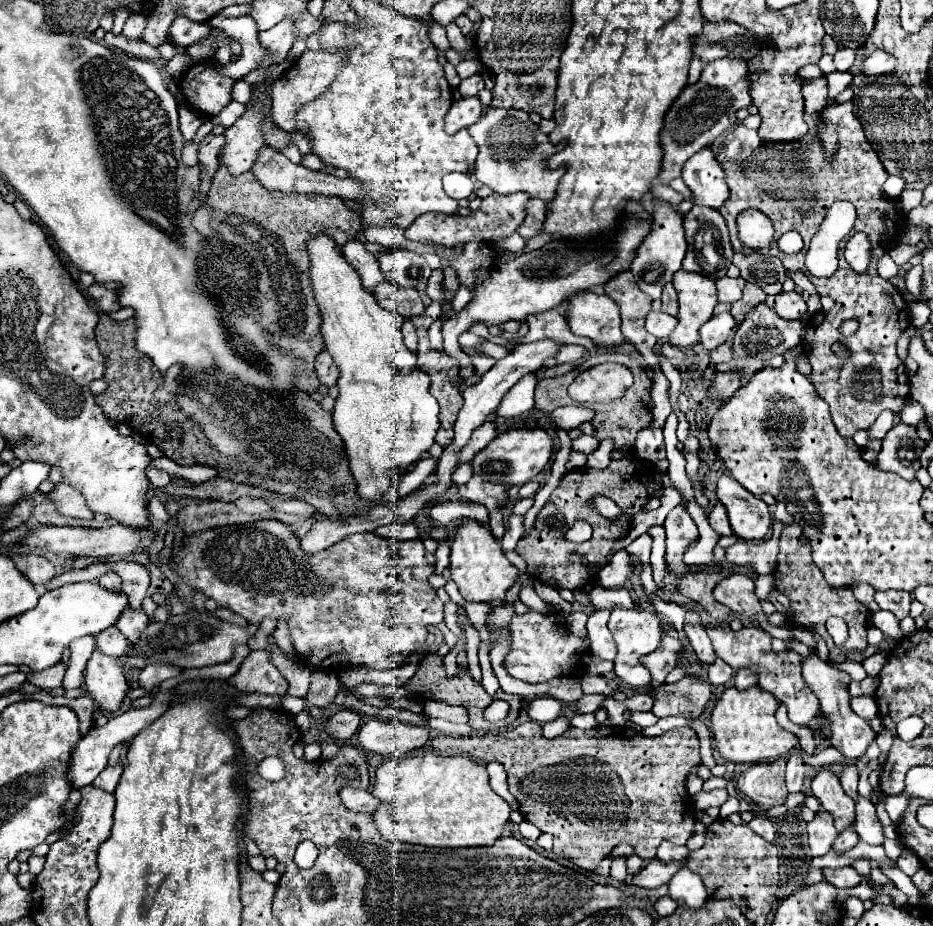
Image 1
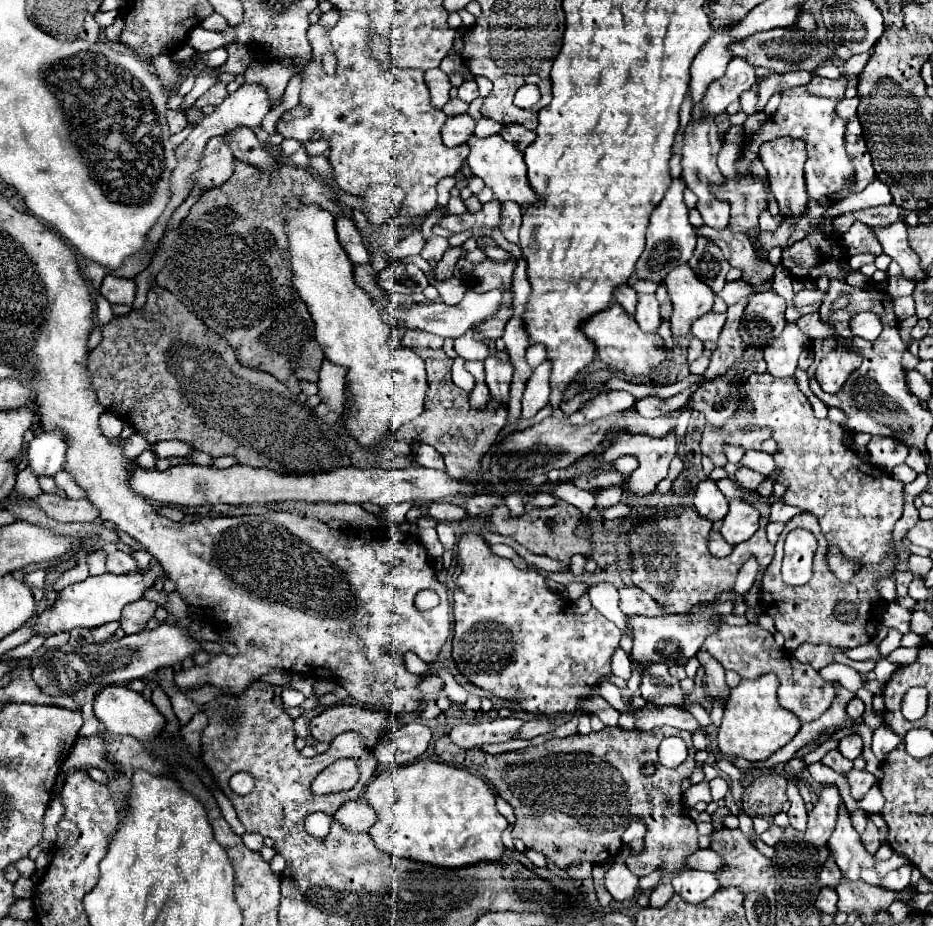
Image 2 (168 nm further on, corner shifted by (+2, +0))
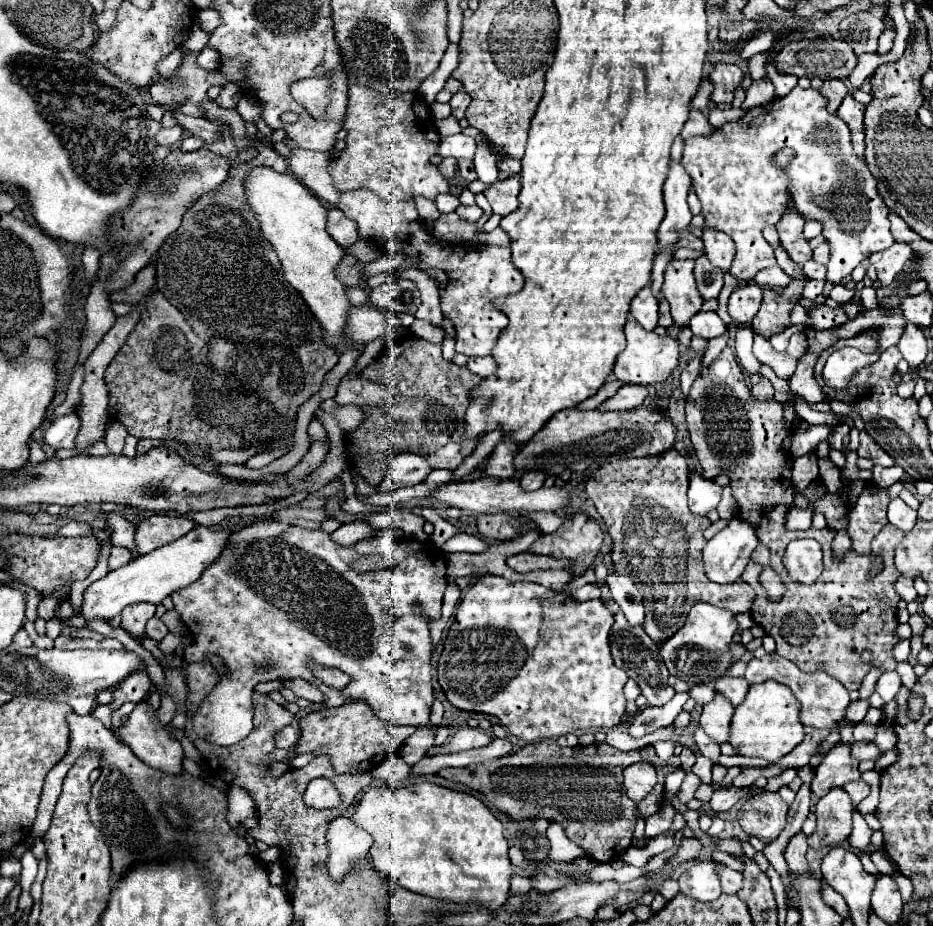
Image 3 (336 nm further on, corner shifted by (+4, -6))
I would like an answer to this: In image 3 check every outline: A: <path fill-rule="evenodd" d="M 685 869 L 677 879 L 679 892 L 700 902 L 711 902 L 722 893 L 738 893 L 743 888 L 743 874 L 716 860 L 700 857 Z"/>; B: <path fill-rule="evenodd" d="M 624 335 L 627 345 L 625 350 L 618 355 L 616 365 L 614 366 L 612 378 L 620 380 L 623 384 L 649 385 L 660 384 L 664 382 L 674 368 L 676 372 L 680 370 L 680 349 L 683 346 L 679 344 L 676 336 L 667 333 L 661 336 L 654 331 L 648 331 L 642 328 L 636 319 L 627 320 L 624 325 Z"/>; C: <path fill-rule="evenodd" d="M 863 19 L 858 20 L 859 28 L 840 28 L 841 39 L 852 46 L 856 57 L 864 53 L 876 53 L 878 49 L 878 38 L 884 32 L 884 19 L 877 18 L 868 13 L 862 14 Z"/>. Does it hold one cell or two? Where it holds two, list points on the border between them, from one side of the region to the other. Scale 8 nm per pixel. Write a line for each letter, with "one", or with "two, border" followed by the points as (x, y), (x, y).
A: two, border (720, 864), (717, 868), (723, 892)
B: one
C: one

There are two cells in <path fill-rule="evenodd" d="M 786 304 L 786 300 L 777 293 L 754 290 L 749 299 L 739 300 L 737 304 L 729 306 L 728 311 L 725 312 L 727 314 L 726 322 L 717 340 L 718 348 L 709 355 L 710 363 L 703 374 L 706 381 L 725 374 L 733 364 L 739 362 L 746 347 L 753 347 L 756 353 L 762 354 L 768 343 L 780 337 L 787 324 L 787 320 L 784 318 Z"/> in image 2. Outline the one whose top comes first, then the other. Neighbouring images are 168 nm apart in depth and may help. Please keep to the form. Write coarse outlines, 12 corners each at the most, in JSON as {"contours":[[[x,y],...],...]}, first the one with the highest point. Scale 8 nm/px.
{"contours":[[[754,290],[739,324],[743,345],[762,354],[787,324],[786,300]],[[748,299],[729,306],[703,374],[725,374],[743,356],[739,324]]]}

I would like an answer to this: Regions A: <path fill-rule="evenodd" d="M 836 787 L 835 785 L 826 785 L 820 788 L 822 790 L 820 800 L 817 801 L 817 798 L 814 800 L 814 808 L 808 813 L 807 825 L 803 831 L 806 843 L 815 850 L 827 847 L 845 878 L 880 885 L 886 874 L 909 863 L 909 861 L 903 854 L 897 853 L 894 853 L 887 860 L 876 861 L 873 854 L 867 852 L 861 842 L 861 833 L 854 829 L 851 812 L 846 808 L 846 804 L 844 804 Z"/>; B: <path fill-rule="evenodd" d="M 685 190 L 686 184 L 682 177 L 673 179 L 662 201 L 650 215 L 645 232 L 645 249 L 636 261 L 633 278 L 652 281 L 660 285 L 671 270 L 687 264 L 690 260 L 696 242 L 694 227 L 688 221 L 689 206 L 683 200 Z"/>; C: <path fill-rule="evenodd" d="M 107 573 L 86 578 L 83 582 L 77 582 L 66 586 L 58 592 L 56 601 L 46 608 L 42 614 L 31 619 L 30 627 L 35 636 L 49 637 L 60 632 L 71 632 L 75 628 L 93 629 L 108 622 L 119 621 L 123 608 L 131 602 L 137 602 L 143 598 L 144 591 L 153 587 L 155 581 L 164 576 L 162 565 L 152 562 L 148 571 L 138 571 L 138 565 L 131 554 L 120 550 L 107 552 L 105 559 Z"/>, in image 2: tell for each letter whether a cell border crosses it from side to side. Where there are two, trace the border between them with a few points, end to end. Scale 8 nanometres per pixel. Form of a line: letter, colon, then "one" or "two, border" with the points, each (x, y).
A: two, border (842, 800), (838, 807), (835, 826), (827, 839), (827, 846)
B: one
C: two, border (137, 571), (129, 574), (107, 573)

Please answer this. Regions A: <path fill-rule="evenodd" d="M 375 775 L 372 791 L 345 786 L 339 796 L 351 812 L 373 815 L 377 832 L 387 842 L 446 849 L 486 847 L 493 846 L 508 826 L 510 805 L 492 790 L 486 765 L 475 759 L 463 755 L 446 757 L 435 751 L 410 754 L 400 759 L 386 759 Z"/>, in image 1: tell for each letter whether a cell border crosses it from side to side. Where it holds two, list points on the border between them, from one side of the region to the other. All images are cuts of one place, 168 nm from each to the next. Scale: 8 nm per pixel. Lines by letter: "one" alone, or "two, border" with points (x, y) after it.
A: two, border (371, 791), (378, 800), (378, 805), (373, 814)

